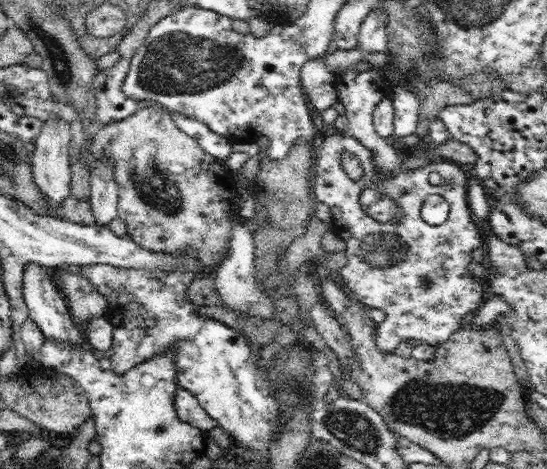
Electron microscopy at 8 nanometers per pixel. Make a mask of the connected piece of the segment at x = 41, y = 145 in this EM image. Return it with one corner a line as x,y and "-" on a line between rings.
49,118
42,122
40,134
35,138
34,150
31,153
33,182
37,184
37,189
41,190
41,194
49,199
53,216
60,217
60,211
56,209
65,198
70,196
72,171
68,149
73,141
73,135
71,125
63,118

